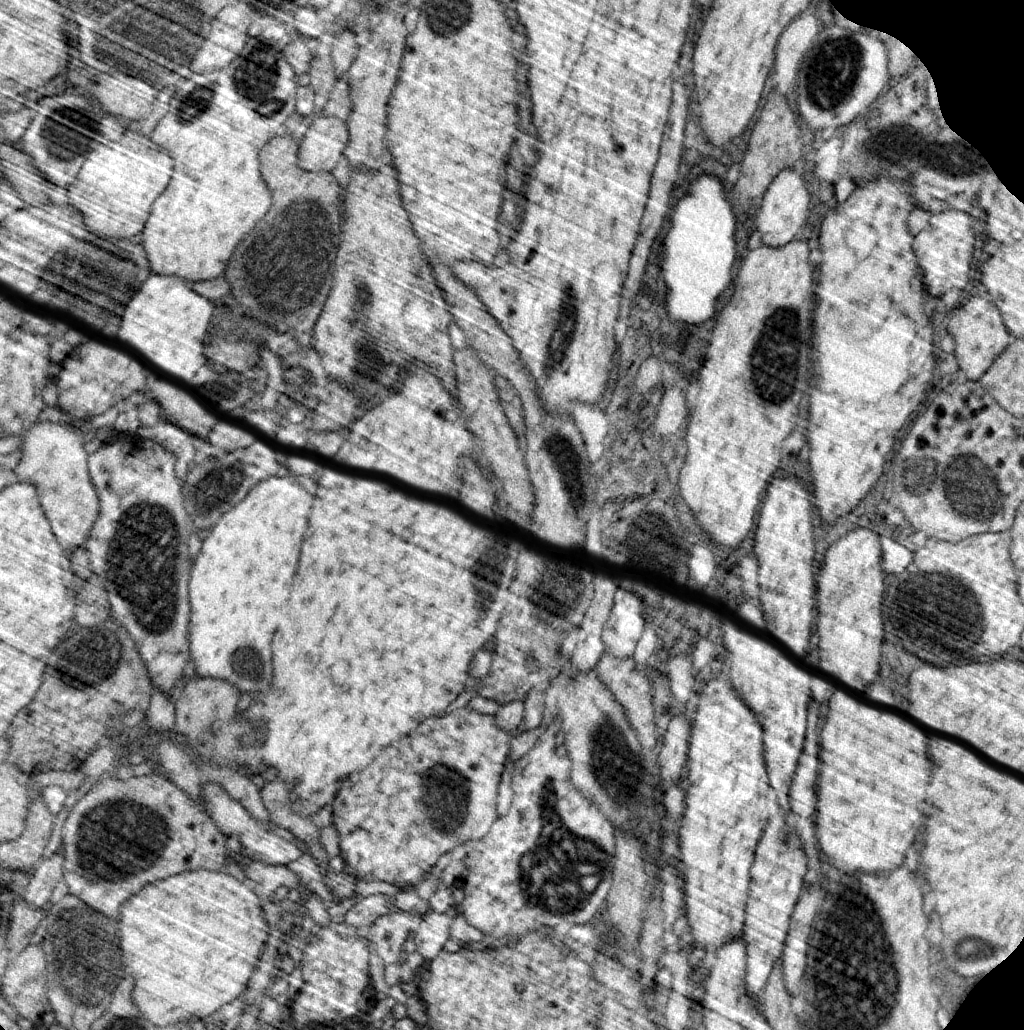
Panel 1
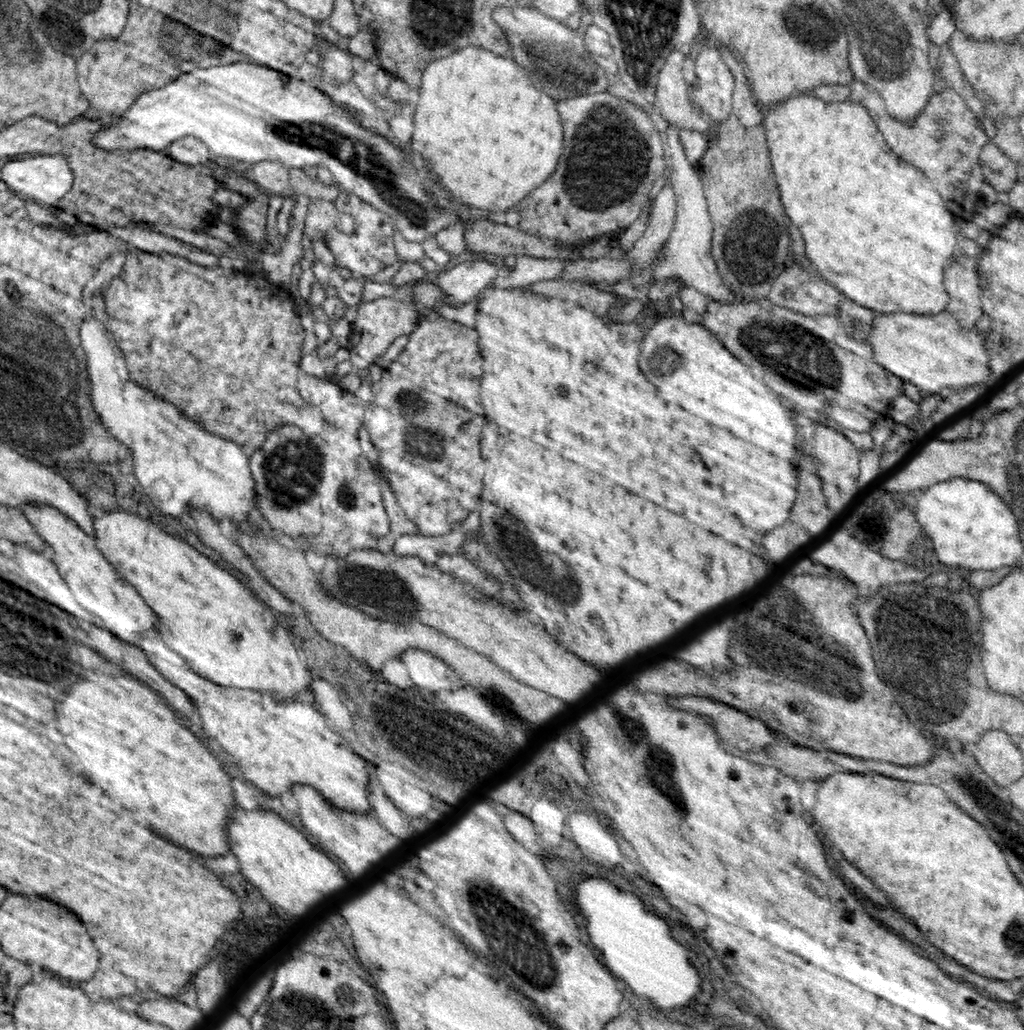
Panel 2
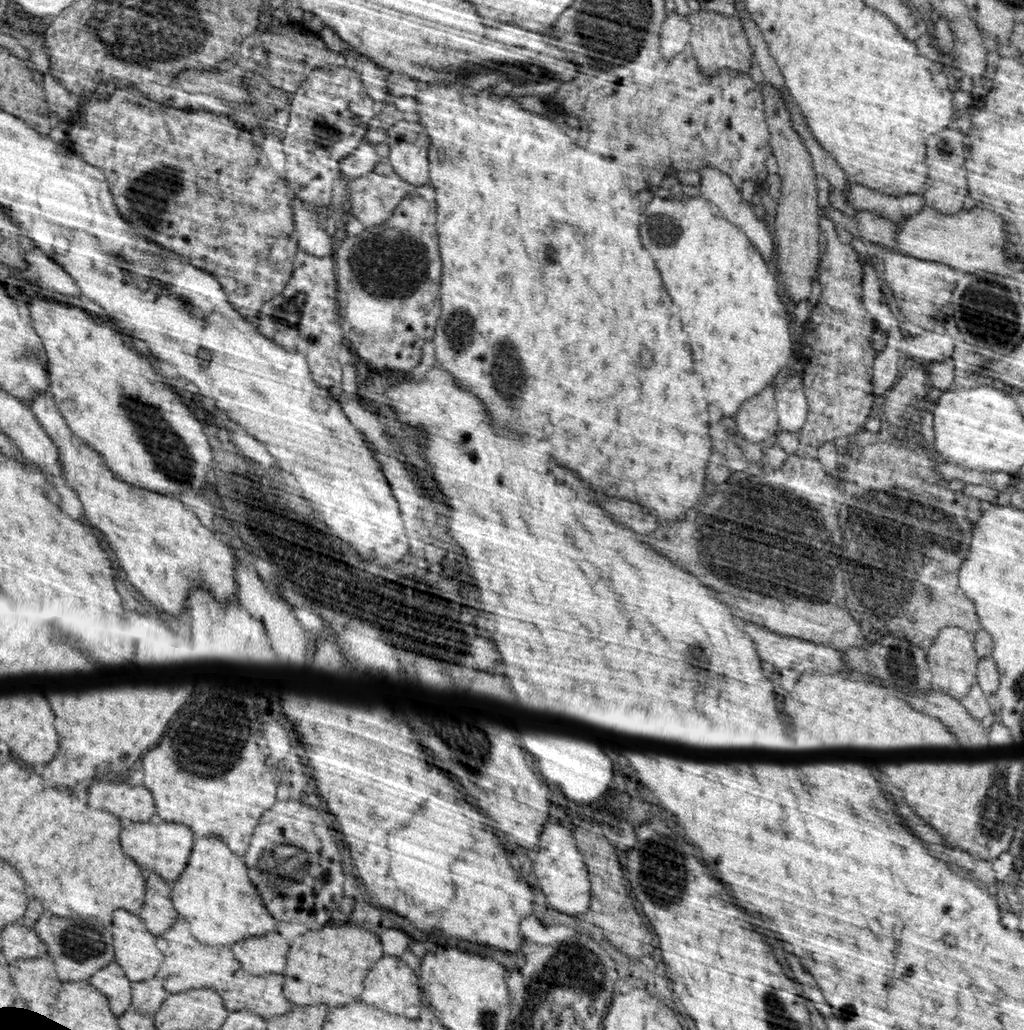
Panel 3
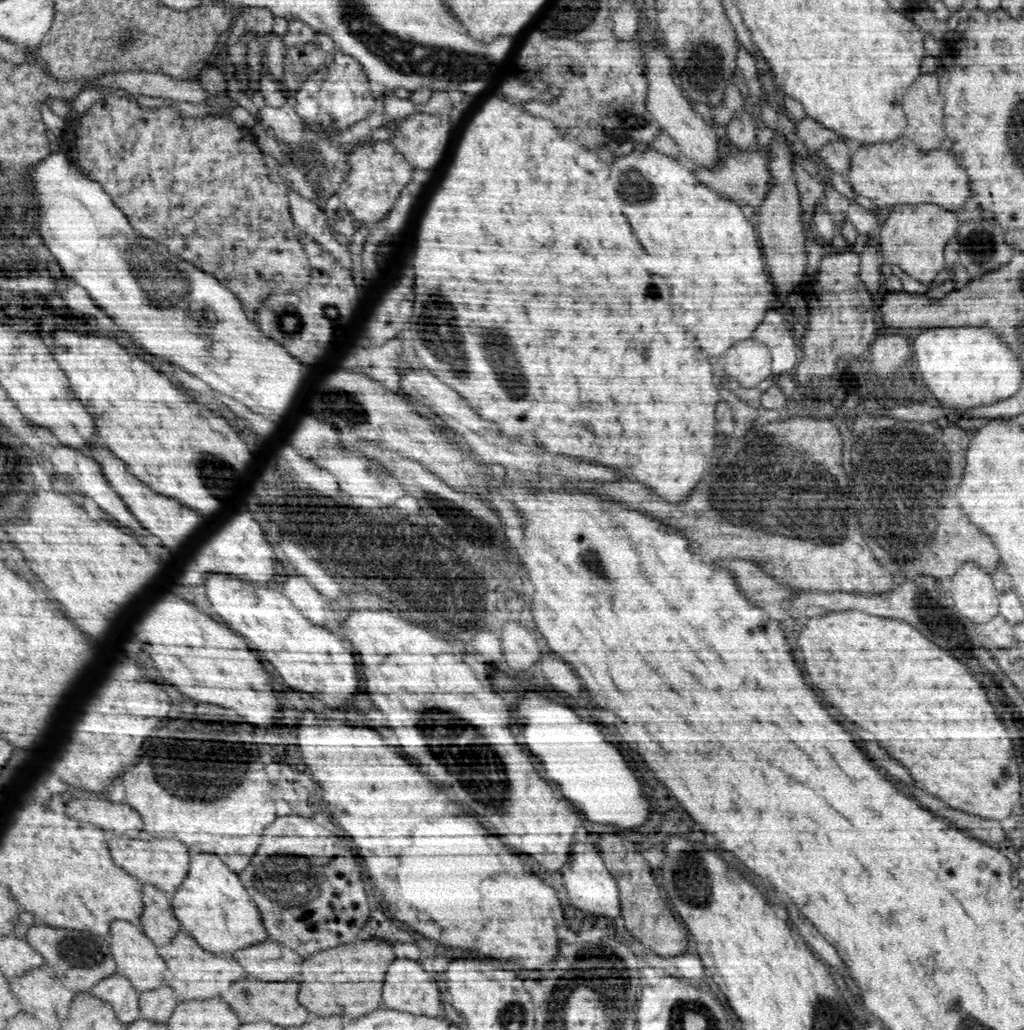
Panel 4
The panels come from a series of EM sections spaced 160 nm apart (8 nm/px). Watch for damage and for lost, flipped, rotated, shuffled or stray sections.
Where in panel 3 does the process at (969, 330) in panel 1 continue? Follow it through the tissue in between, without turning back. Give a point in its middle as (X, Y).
(390, 985)

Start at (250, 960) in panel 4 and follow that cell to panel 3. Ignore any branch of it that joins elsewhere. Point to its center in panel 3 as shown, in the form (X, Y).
(265, 955)

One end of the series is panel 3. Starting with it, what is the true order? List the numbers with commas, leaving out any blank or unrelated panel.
3, 4, 2, 1

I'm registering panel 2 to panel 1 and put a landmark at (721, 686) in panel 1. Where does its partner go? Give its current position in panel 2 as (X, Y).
(319, 707)

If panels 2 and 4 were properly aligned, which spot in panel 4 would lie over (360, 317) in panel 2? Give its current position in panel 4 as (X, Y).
(338, 160)

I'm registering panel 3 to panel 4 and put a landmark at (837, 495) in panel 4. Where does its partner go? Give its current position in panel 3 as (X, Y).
(821, 556)

